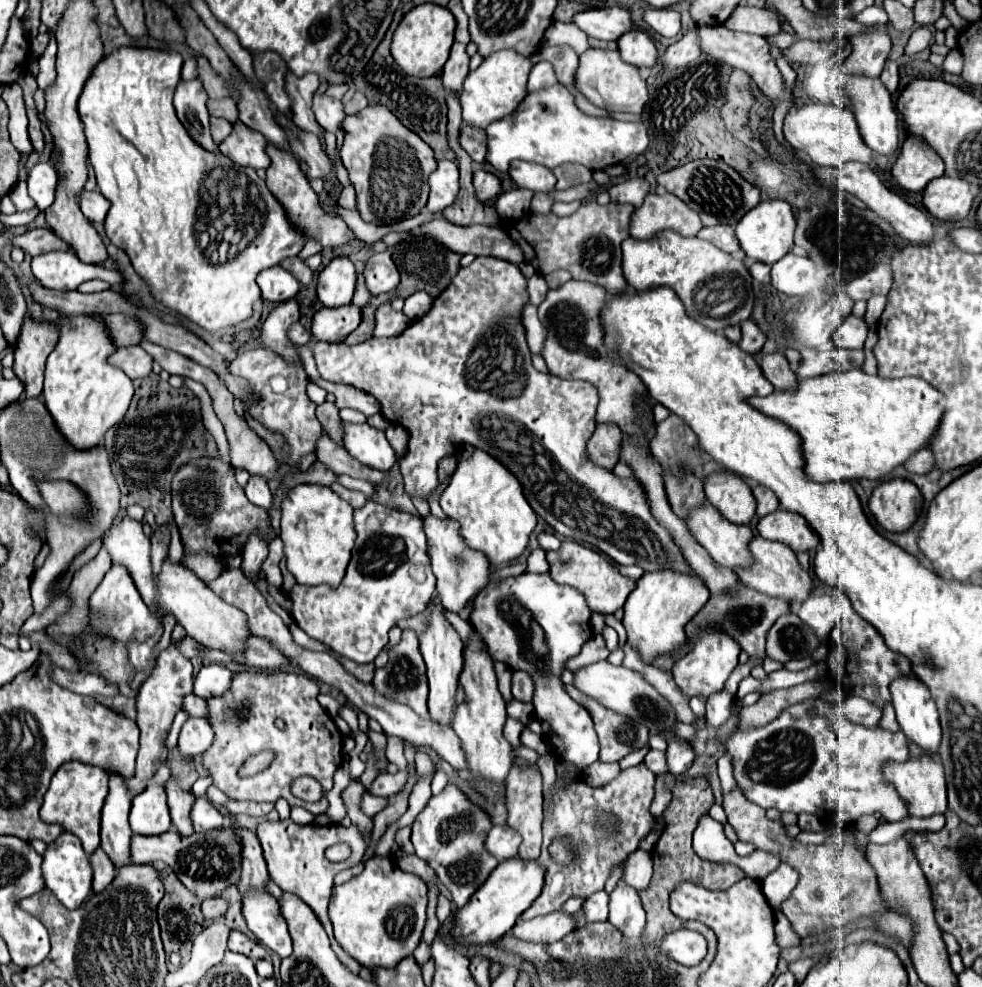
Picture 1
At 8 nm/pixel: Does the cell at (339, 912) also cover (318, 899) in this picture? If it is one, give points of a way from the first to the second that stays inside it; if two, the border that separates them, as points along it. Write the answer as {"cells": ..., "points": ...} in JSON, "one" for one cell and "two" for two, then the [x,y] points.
{"cells":"two","points":[[335,885],[328,907],[328,915],[333,925],[333,934],[340,947],[352,959],[358,961],[361,967]]}

